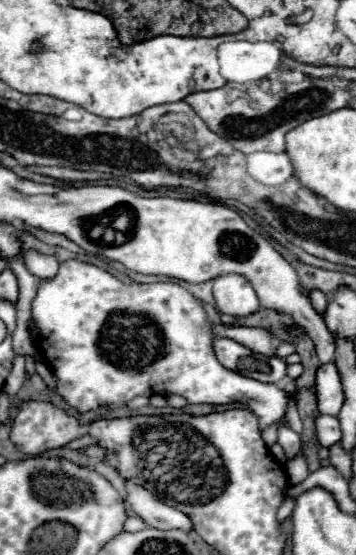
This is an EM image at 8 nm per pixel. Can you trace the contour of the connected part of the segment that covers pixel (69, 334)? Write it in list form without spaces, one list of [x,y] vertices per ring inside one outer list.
[[[68,260],[60,264],[58,276],[40,282],[38,294],[32,302],[32,318],[40,330],[38,344],[44,352],[44,362],[58,376],[58,392],[80,412],[98,406],[122,406],[142,394],[180,394],[190,404],[246,404],[258,416],[260,432],[272,424],[288,426],[288,402],[296,400],[296,394],[286,394],[276,384],[250,380],[224,368],[212,350],[214,336],[210,330],[210,318],[202,304],[180,284],[124,284],[94,264]]]

